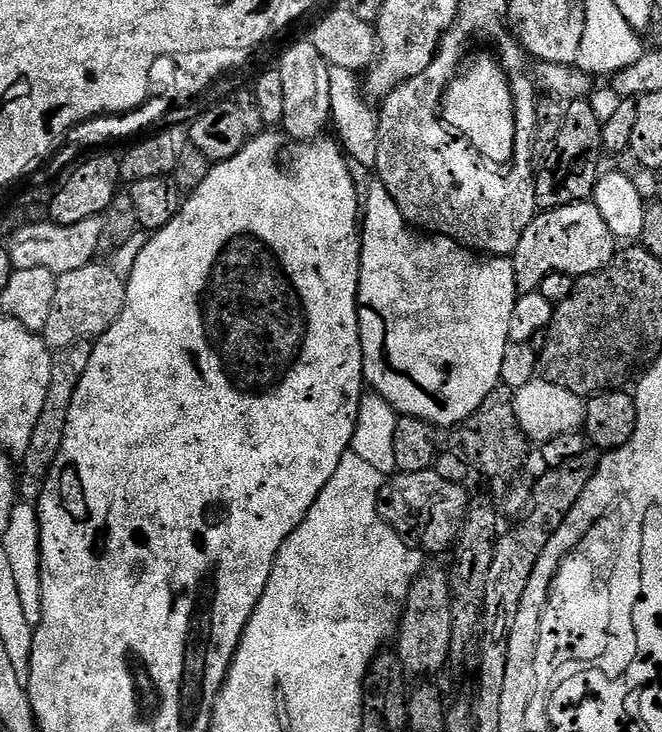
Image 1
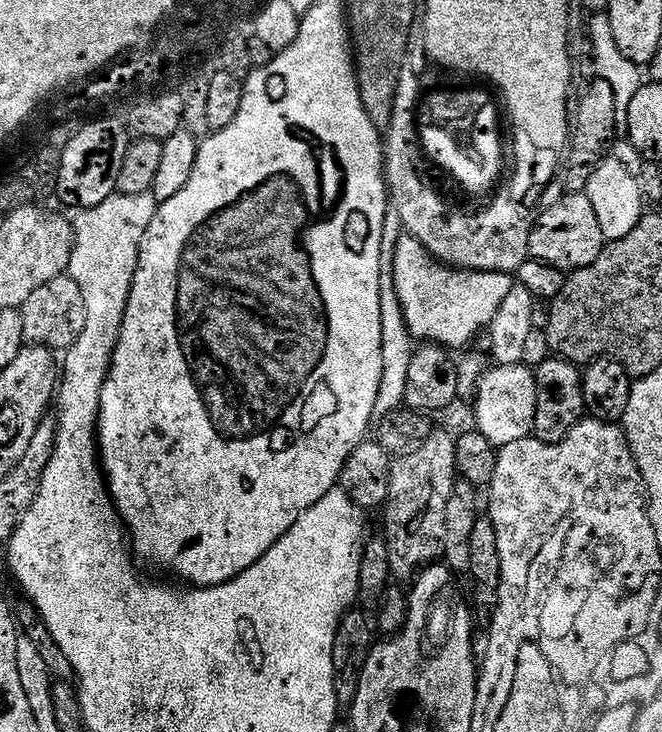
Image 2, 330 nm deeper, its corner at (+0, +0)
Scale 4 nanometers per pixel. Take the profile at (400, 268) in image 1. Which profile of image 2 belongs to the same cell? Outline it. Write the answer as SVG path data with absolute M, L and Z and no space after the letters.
M401 235L396 249L392 252L392 284L394 295L400 300L400 306L404 311L405 322L413 337L420 342L431 342L440 345L441 348L455 350L455 348L467 349L472 339L500 315L500 308L513 295L511 275L496 272L475 272L461 270L457 267L449 267L439 262L426 249L423 248L413 236Z

